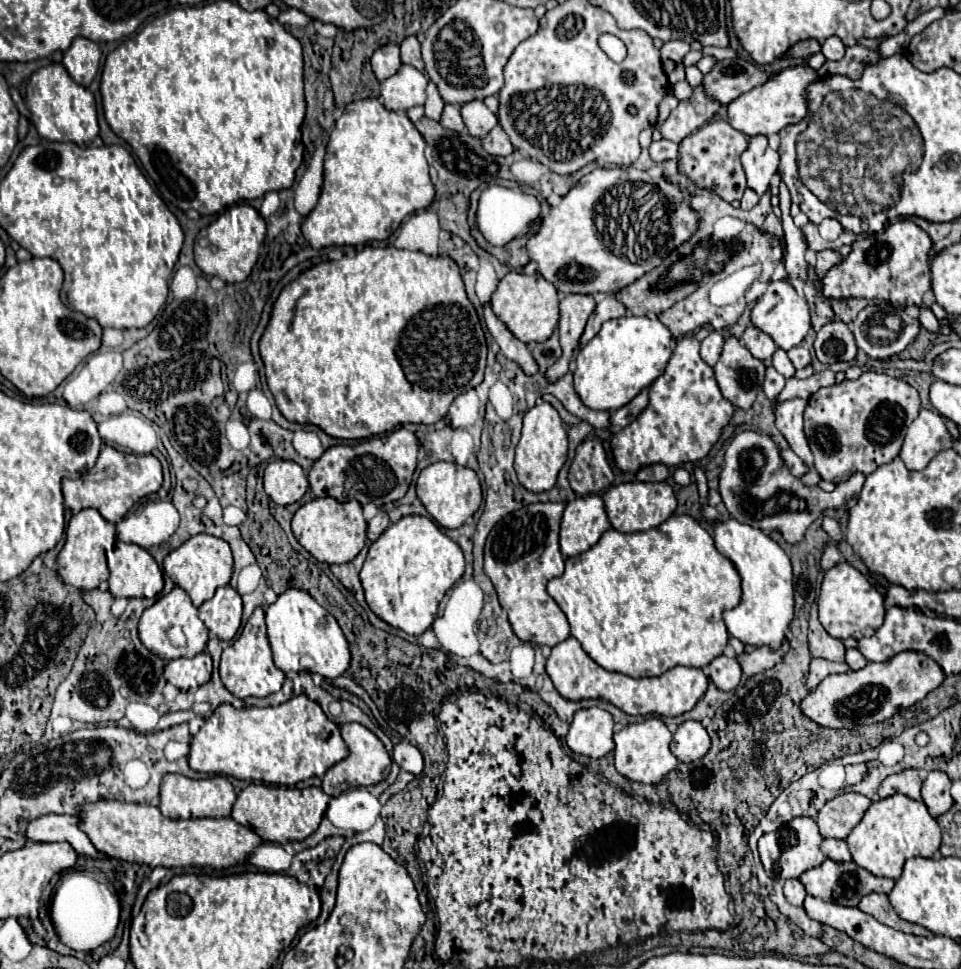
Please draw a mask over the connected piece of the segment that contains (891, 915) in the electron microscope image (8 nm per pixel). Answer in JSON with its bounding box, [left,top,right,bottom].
[858,894,932,936]

